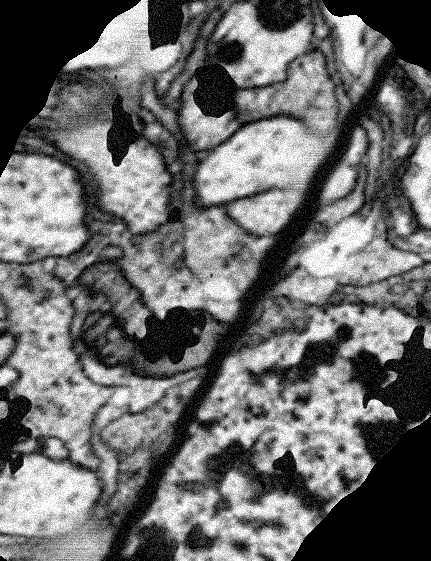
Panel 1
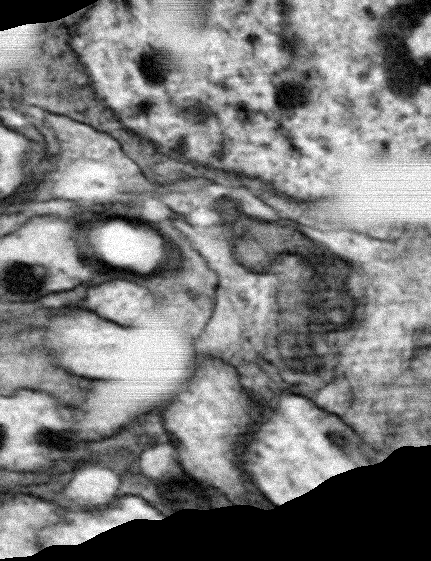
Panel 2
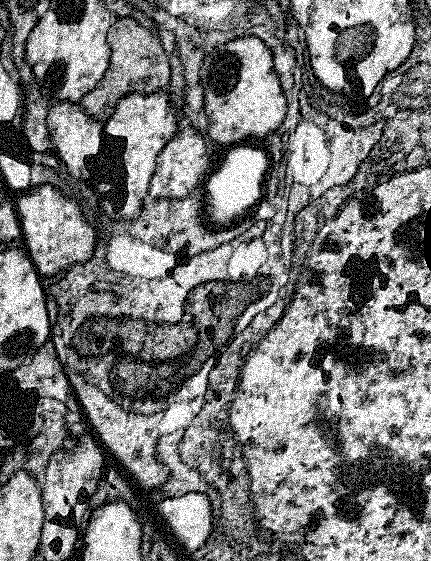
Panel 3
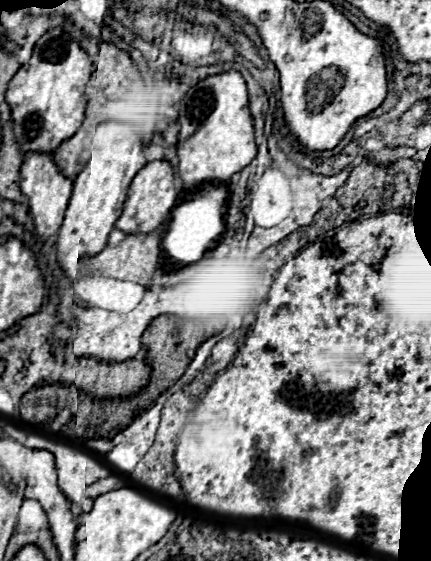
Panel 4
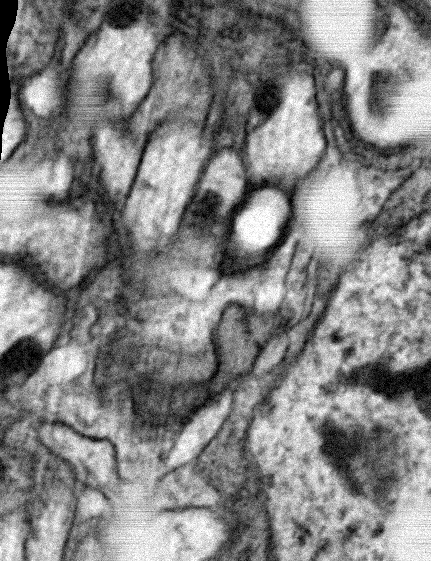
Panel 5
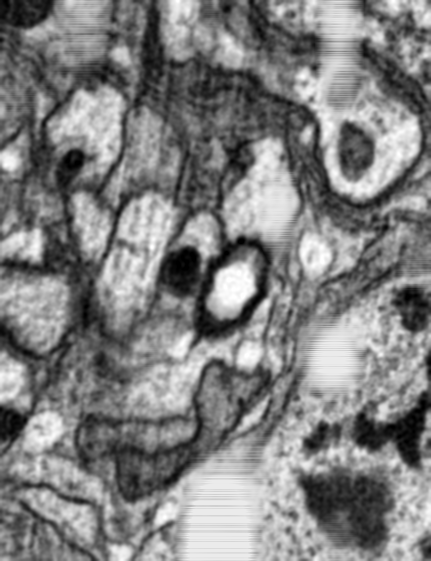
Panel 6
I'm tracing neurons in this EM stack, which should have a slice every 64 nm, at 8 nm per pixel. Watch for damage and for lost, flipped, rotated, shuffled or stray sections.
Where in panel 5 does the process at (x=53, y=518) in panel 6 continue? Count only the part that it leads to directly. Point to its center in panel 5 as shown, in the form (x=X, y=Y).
(x=94, y=463)

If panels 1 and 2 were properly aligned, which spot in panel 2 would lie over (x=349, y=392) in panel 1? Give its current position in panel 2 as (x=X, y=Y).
(x=184, y=61)

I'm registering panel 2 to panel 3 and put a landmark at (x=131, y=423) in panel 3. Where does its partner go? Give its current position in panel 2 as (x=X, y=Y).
(x=386, y=295)

